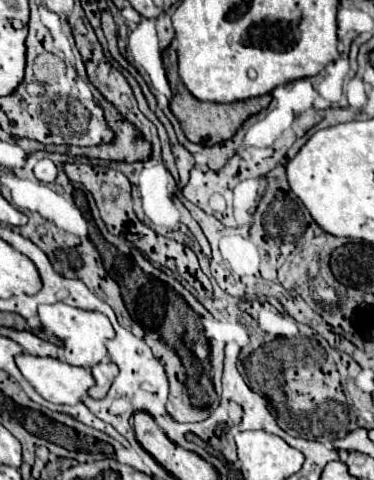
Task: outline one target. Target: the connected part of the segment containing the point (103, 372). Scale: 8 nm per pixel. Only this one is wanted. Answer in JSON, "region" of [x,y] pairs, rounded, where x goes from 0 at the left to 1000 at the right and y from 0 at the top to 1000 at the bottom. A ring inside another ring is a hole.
{"region":[[[281,746],[281,750],[265,754],[259,763],[249,763],[254,804],[238,808],[238,825],[243,825],[243,829],[275,829],[275,825],[291,817],[297,796],[302,796],[302,788],[313,783],[313,775],[318,775],[318,767],[313,767],[291,746]]]}

